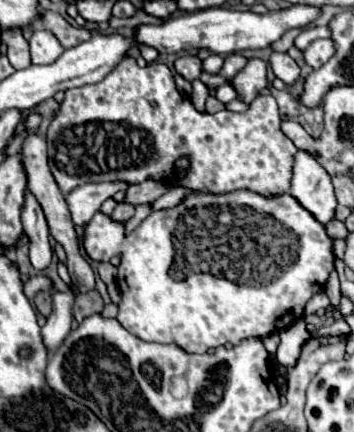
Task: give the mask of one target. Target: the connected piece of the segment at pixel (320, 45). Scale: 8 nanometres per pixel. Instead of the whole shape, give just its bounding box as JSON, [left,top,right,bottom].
[301,39,333,69]

